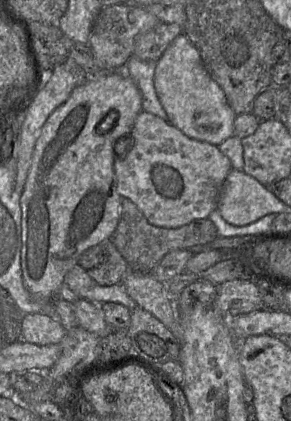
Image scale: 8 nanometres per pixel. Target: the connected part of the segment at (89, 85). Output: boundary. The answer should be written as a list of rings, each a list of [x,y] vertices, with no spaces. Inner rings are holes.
[[[114,71],[101,77],[89,77],[87,81],[78,85],[70,95],[69,99],[58,107],[47,119],[41,134],[36,142],[32,165],[25,183],[25,188],[21,196],[21,225],[22,225],[22,251],[21,251],[21,269],[22,278],[27,291],[32,297],[58,296],[58,291],[64,283],[64,277],[76,264],[80,256],[88,249],[98,245],[104,240],[111,239],[120,220],[120,205],[122,197],[117,192],[117,181],[114,173],[114,162],[116,154],[114,145],[117,140],[125,135],[129,135],[133,129],[137,116],[143,111],[142,95],[135,82],[126,74],[126,71]],[[99,125],[105,125],[105,132],[99,130]]]

